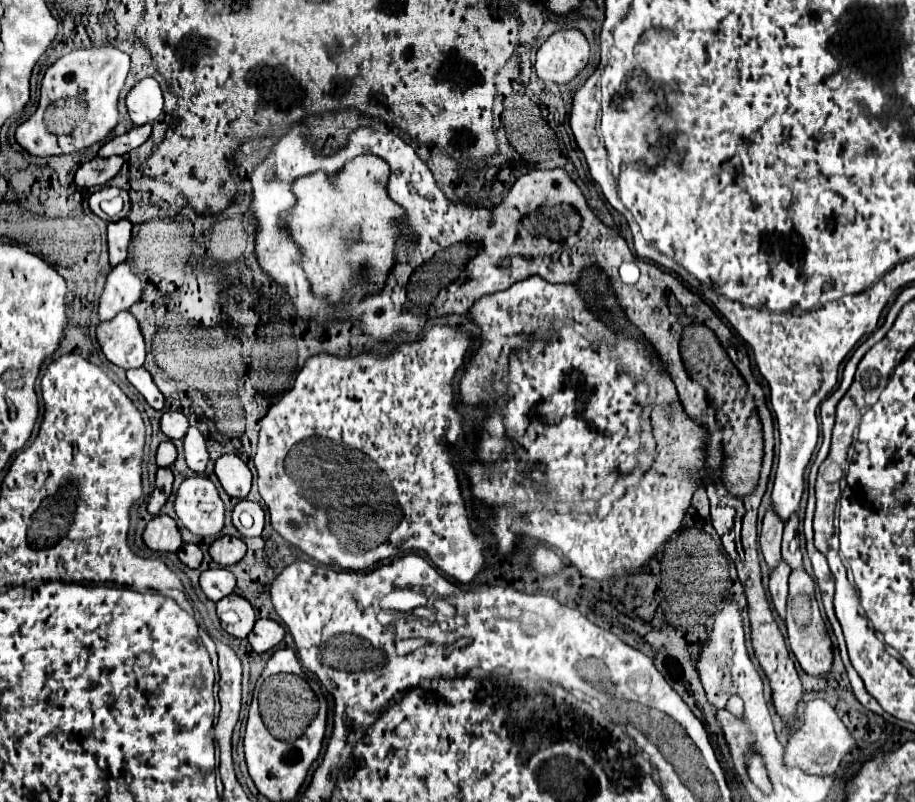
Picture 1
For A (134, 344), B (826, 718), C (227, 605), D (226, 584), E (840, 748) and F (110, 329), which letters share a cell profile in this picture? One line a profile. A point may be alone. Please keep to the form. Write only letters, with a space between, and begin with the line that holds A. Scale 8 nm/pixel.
A F
B E
C
D

